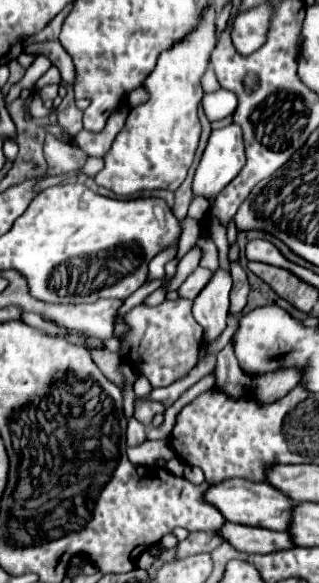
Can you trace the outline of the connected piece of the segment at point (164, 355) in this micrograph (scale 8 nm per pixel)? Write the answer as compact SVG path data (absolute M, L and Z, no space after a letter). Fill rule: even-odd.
M177 299L157 307L137 305L123 315L129 329L121 335L121 359L139 375L145 375L153 387L167 387L187 377L197 363L203 329L199 329L199 323L193 319L191 305L189 299Z

